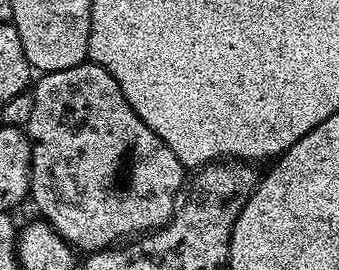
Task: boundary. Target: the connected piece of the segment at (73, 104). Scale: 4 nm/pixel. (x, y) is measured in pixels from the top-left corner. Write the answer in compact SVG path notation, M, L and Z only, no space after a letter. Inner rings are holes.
M90 60L77 64L73 68L65 68L61 72L43 74L40 79L40 82L38 79L33 86L33 112L29 115L25 127L27 139L31 142L31 192L29 198L32 203L35 201L35 206L39 209L38 217L42 221L48 222L71 247L79 252L110 250L124 240L134 239L136 236L142 236L152 230L159 230L166 222L170 222L185 190L185 168L181 164L181 160L177 160L177 156L173 156L173 148L169 148L169 144L165 144L165 140L161 140L161 136L157 136L157 132L153 132L153 128L149 128L149 124L145 124L145 120L141 120L141 116L137 116L137 112L133 112L129 100L125 100L121 88L117 88L117 80L113 80L113 76L109 76L109 72L105 72L105 68L101 68Z

